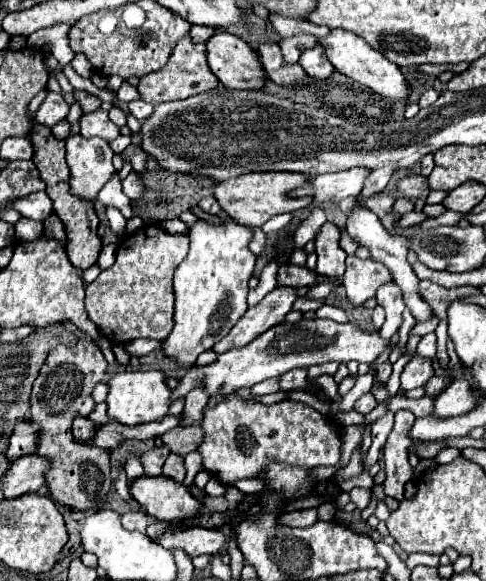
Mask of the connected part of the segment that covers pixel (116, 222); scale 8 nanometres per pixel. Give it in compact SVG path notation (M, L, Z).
M107 207L107 219L109 219L109 225L111 225L111 231L123 239L127 235L127 219L121 215L119 209L115 207Z

